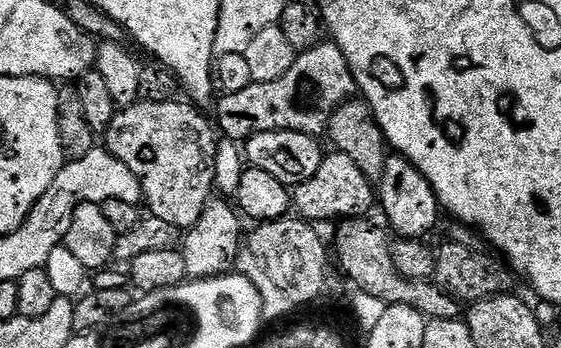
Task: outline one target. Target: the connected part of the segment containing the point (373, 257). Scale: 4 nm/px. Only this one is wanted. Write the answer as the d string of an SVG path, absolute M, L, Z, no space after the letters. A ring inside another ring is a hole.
M346 217L337 224L338 232L334 235L334 243L332 239L332 247L341 274L345 278L347 275L359 292L378 297L387 305L412 305L412 309L425 315L427 320L459 318L459 300L452 298L437 283L424 279L405 279L402 276L400 269L396 269L396 261L392 261L392 239L387 228L377 227L372 220L370 217Z

